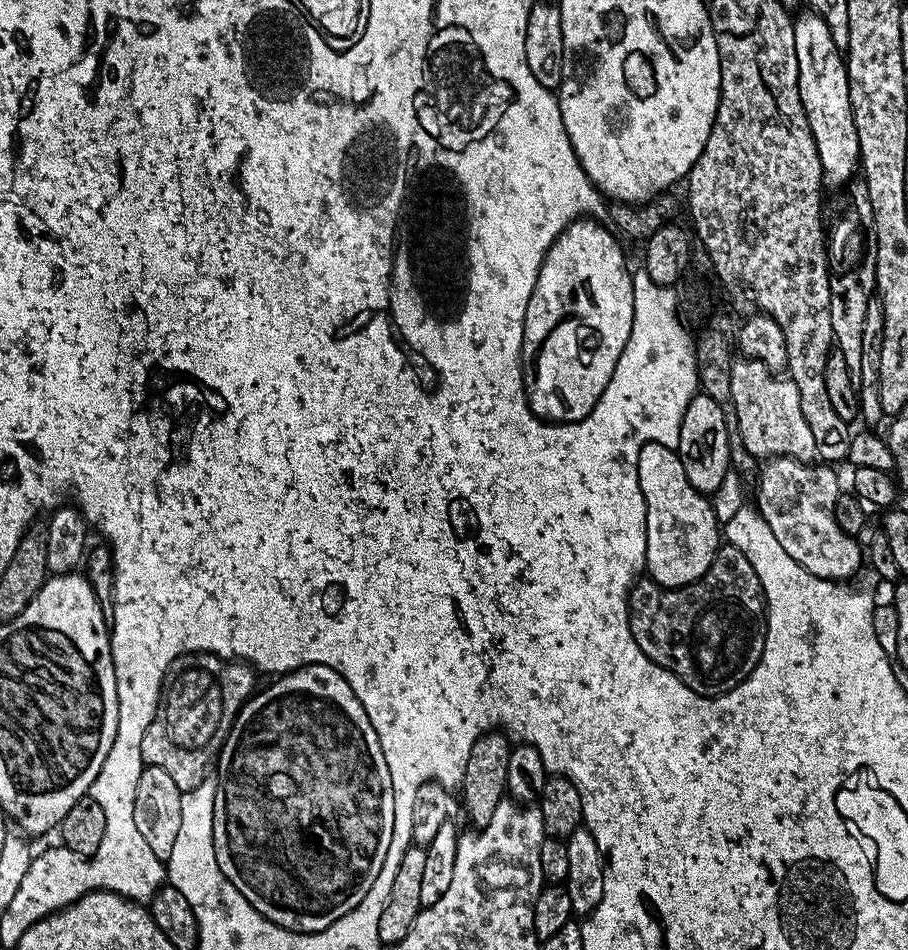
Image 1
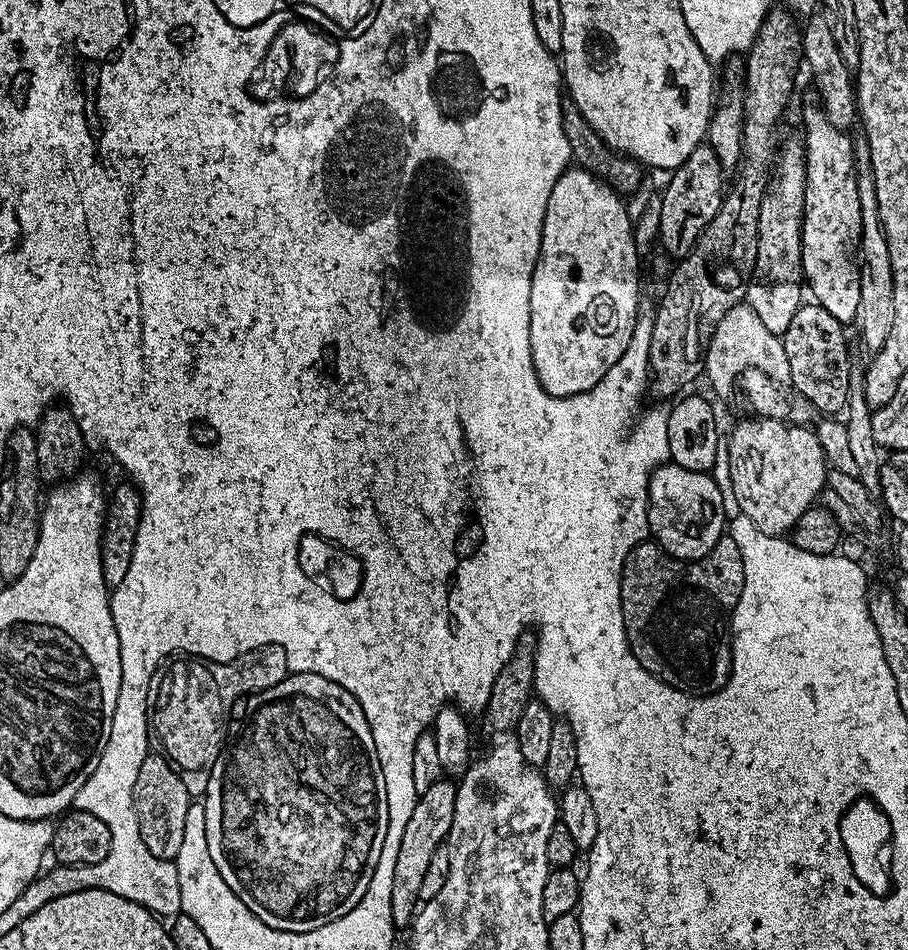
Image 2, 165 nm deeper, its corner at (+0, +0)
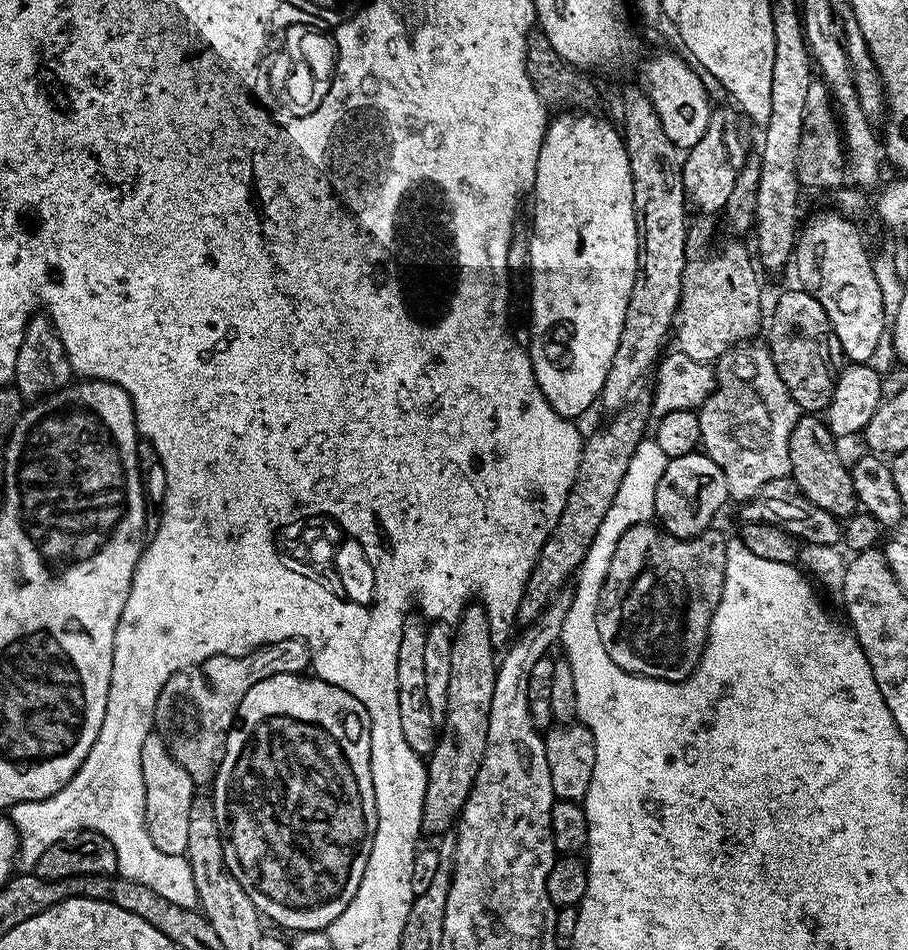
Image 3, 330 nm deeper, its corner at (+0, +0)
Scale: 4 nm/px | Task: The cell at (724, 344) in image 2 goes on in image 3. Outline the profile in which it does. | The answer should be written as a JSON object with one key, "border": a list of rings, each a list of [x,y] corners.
{"border":[[[696,219],[700,220],[692,220],[687,225],[687,241],[691,251],[687,253],[684,266],[674,340],[676,336],[680,343],[677,344],[679,351],[685,352],[690,358],[715,362],[723,352],[751,341],[759,328],[761,331],[759,294],[762,282],[756,278],[758,268],[750,248],[748,253],[747,246],[740,241],[743,239],[732,238],[736,240],[728,240],[721,248],[708,252],[708,239],[712,236],[712,224],[708,220],[711,219]]]}

